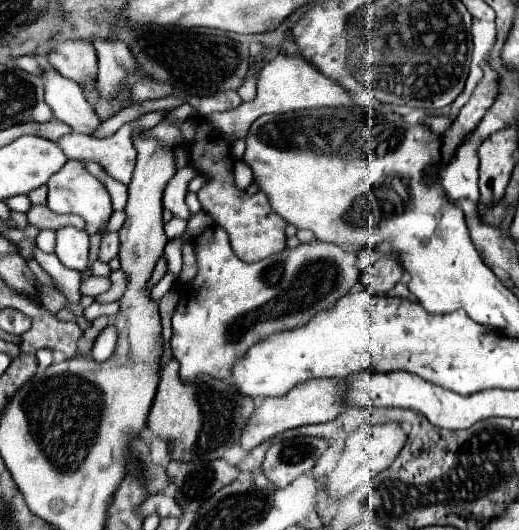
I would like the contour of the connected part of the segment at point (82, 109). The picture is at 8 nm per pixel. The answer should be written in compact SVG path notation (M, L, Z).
M47 64L43 66L41 78L45 84L45 102L57 120L81 134L91 134L101 124L93 108L87 104L79 84L67 80Z

